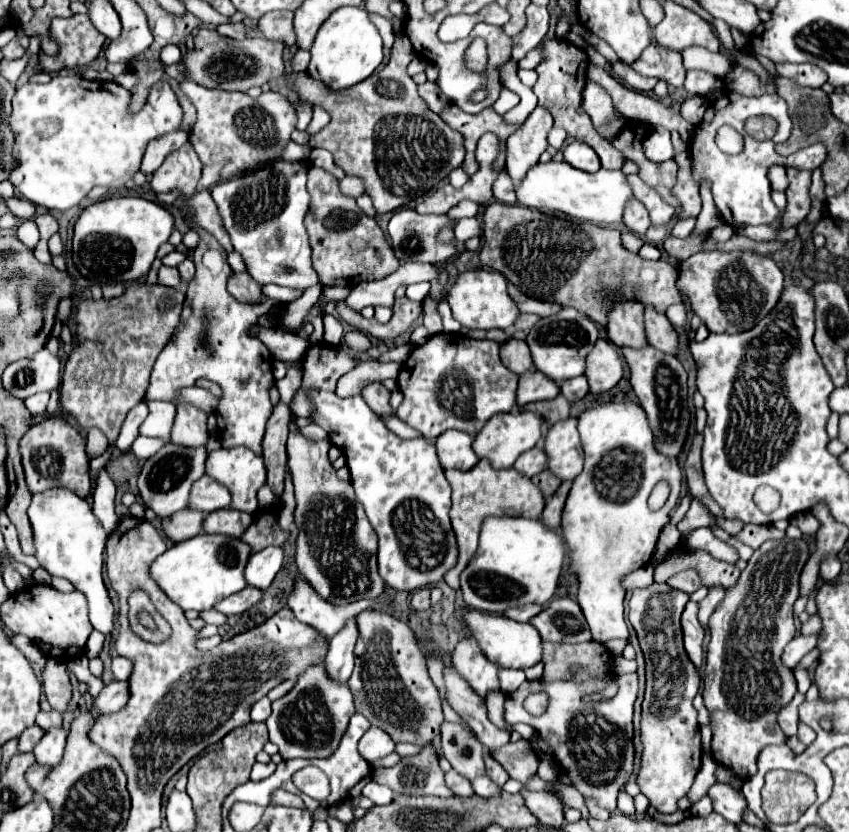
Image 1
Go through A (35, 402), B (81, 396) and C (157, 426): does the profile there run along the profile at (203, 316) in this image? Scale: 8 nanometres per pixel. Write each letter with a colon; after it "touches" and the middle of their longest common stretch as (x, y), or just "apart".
A: apart
B: touches (166, 343)
C: touches (158, 399)

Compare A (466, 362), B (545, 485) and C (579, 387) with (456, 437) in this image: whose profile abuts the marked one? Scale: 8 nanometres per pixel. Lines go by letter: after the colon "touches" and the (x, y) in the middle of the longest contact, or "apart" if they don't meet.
A: touches (454, 429)
B: apart
C: apart

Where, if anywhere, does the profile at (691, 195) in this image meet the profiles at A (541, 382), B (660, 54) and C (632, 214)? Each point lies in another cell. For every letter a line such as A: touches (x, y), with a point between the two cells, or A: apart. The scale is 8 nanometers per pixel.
A: apart
B: apart
C: apart

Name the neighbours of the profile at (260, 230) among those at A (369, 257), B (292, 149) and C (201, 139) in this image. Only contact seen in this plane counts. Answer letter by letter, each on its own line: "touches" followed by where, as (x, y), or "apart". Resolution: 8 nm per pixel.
A: touches (307, 210)
B: touches (293, 160)
C: touches (245, 173)

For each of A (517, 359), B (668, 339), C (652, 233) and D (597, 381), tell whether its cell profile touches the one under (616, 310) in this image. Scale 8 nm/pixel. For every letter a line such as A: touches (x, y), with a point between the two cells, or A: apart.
A: apart
B: touches (644, 325)
C: apart
D: touches (612, 343)

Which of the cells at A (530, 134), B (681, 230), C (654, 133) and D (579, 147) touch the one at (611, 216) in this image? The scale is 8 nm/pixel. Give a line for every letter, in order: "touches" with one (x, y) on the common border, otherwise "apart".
A: touches (525, 174)
B: apart
C: apart
D: touches (580, 169)

